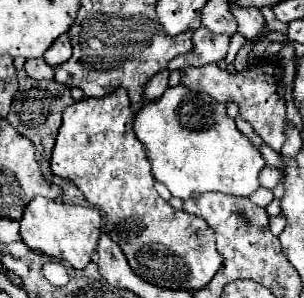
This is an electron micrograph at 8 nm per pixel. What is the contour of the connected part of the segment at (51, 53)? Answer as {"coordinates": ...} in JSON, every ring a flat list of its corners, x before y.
{"coordinates":[[63,34,63,36,59,36,59,40,55,40,55,44,45,52,43,58,49,66,59,66,71,58,71,50,73,50,71,40,67,34]]}

